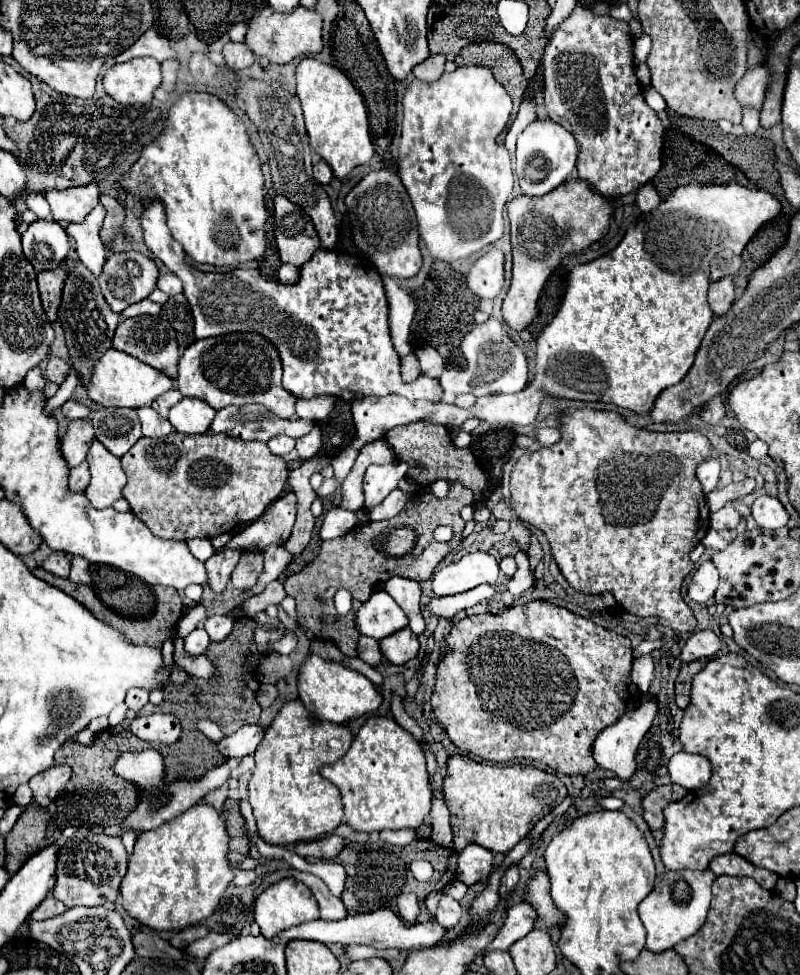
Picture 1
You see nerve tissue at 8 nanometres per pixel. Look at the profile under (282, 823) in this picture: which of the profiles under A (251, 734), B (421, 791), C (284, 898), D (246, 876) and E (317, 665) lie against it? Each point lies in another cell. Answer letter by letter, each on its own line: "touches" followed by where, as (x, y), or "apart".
A: touches (259, 742)
B: touches (333, 782)
C: apart
D: apart
E: touches (318, 719)

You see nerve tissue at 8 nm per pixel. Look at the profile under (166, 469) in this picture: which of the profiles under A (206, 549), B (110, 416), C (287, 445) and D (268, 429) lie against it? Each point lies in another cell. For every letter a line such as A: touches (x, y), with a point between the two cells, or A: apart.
A: touches (197, 537)
B: touches (132, 446)
C: touches (271, 450)
D: touches (237, 436)

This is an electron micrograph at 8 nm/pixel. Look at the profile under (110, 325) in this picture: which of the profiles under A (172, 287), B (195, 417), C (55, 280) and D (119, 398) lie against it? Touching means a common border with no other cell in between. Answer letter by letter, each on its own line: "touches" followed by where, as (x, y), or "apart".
A: apart
B: apart
C: touches (62, 295)
D: touches (96, 364)

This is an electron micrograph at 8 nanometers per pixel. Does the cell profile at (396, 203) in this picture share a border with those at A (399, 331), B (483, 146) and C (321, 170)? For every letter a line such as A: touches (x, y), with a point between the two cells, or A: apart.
A: touches (390, 276)
B: touches (409, 200)
C: apart

